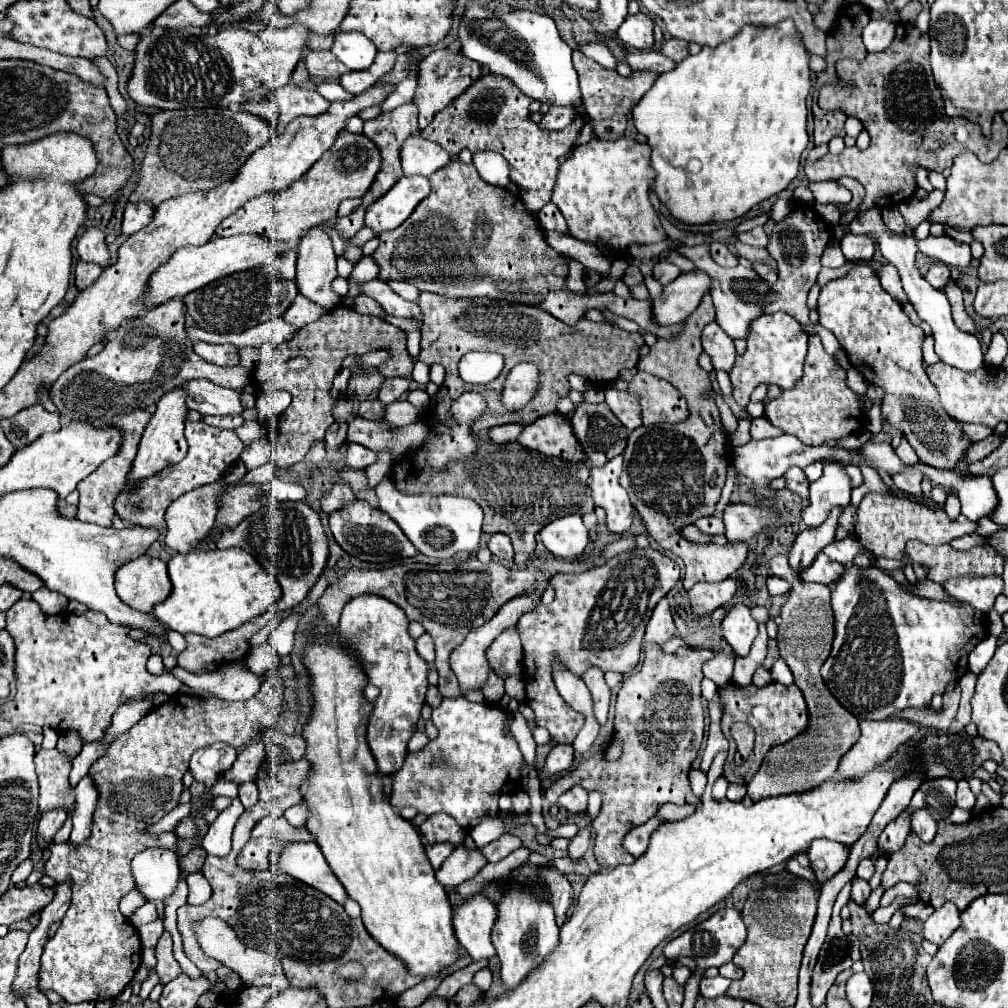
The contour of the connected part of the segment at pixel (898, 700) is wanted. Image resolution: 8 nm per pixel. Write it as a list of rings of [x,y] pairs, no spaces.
[[[852,564],[834,586],[832,608],[836,636],[820,674],[832,696],[858,718],[886,720],[904,708],[926,706],[936,692],[942,694],[946,684],[958,678],[958,666],[960,676],[968,670],[968,654],[980,640],[984,640],[986,616],[982,612],[976,612],[968,604],[956,608],[948,602],[918,598],[902,588],[894,578],[886,578],[886,572],[876,566],[860,568]]]

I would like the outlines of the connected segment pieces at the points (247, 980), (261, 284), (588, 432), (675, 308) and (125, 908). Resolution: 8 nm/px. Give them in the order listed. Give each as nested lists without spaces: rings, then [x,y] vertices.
[[[204,918],[202,922],[194,924],[194,930],[196,930],[196,936],[198,936],[200,948],[202,948],[210,958],[216,958],[216,960],[220,960],[224,966],[228,966],[228,968],[232,968],[234,972],[238,972],[246,986],[276,986],[276,988],[280,988],[280,990],[288,988],[288,980],[286,980],[284,972],[282,972],[282,964],[280,964],[274,956],[270,956],[270,954],[266,954],[266,952],[258,952],[258,950],[254,950],[254,948],[242,944],[242,942],[236,938],[234,930],[232,930],[226,922],[218,920],[218,918]]]
[[[262,266],[214,280],[190,292],[184,298],[184,304],[186,312],[194,318],[198,328],[206,332],[244,332],[256,324],[284,316],[284,312],[290,308],[296,296],[298,296],[296,282],[280,278],[278,272],[270,276],[266,266]]]
[[[580,402],[570,422],[592,466],[602,466],[624,452],[628,430],[612,414],[608,404]]]
[[[702,270],[680,274],[674,282],[664,286],[664,292],[658,300],[652,300],[654,320],[662,326],[686,320],[698,308],[702,296],[710,292],[710,286],[712,280]]]
[[[132,890],[130,894],[126,894],[122,900],[120,900],[120,910],[124,912],[124,914],[132,914],[136,908],[140,908],[142,904],[144,904],[146,900],[136,892],[136,890]]]

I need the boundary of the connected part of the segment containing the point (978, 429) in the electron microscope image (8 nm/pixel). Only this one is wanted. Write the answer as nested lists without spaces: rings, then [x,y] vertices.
[[[962,424],[962,432],[968,440],[972,442],[978,442],[978,440],[984,440],[986,436],[992,434],[992,428],[986,428],[986,426],[976,426],[976,424]]]

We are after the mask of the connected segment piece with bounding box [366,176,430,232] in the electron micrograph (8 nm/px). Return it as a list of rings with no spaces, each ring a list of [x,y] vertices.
[[[402,176],[382,198],[378,198],[368,208],[366,226],[376,232],[398,228],[428,194],[430,180],[426,176]]]

